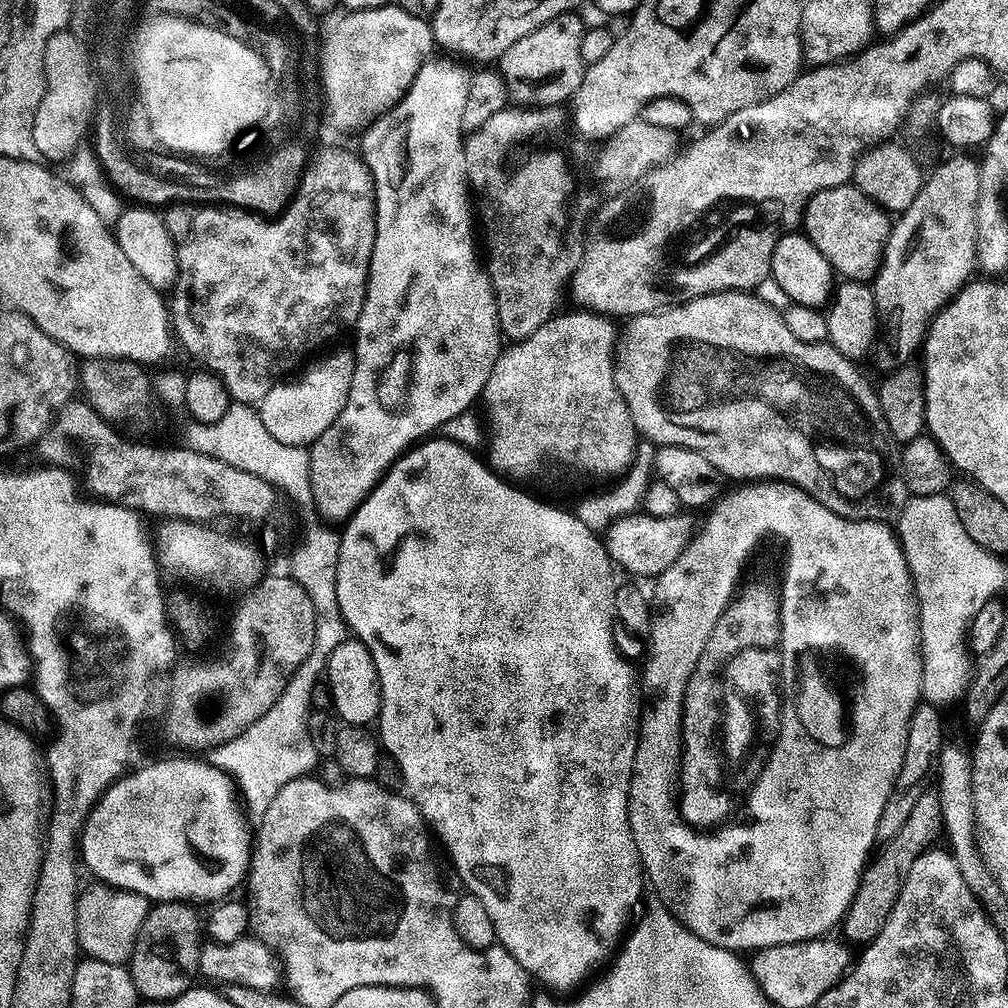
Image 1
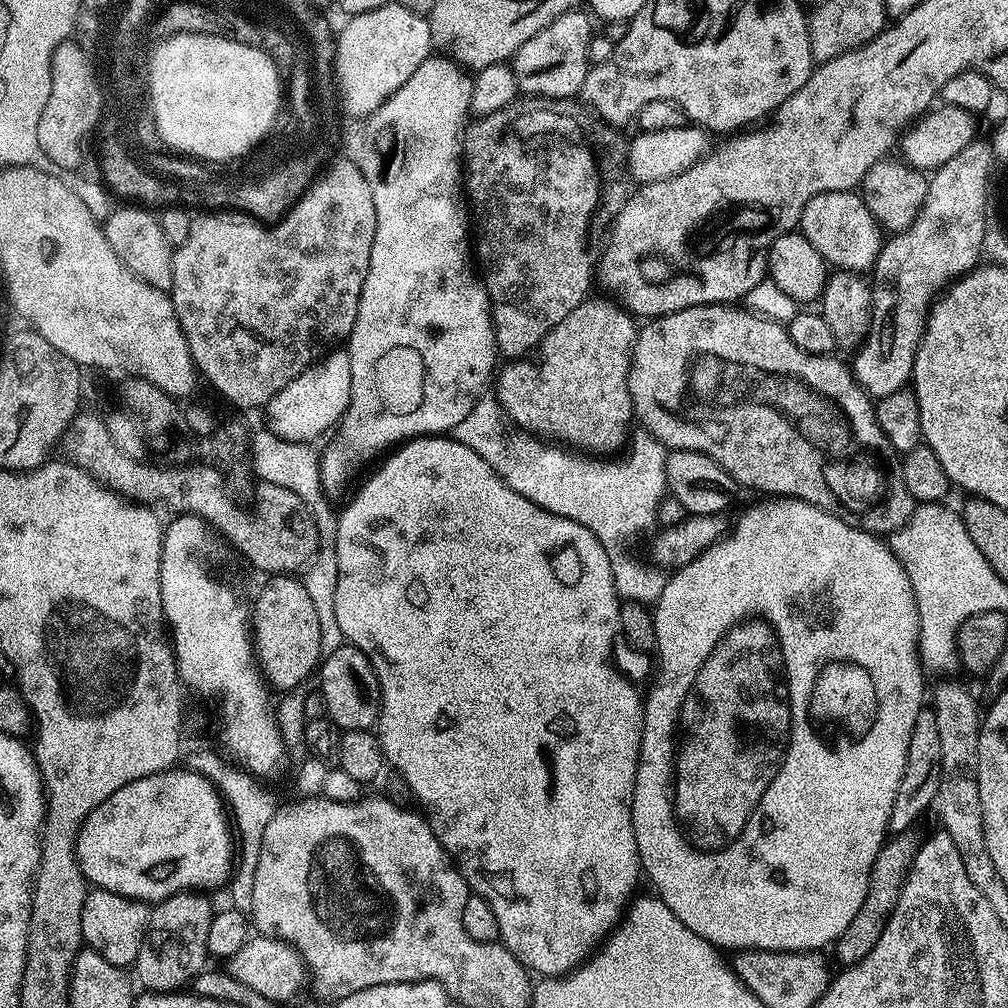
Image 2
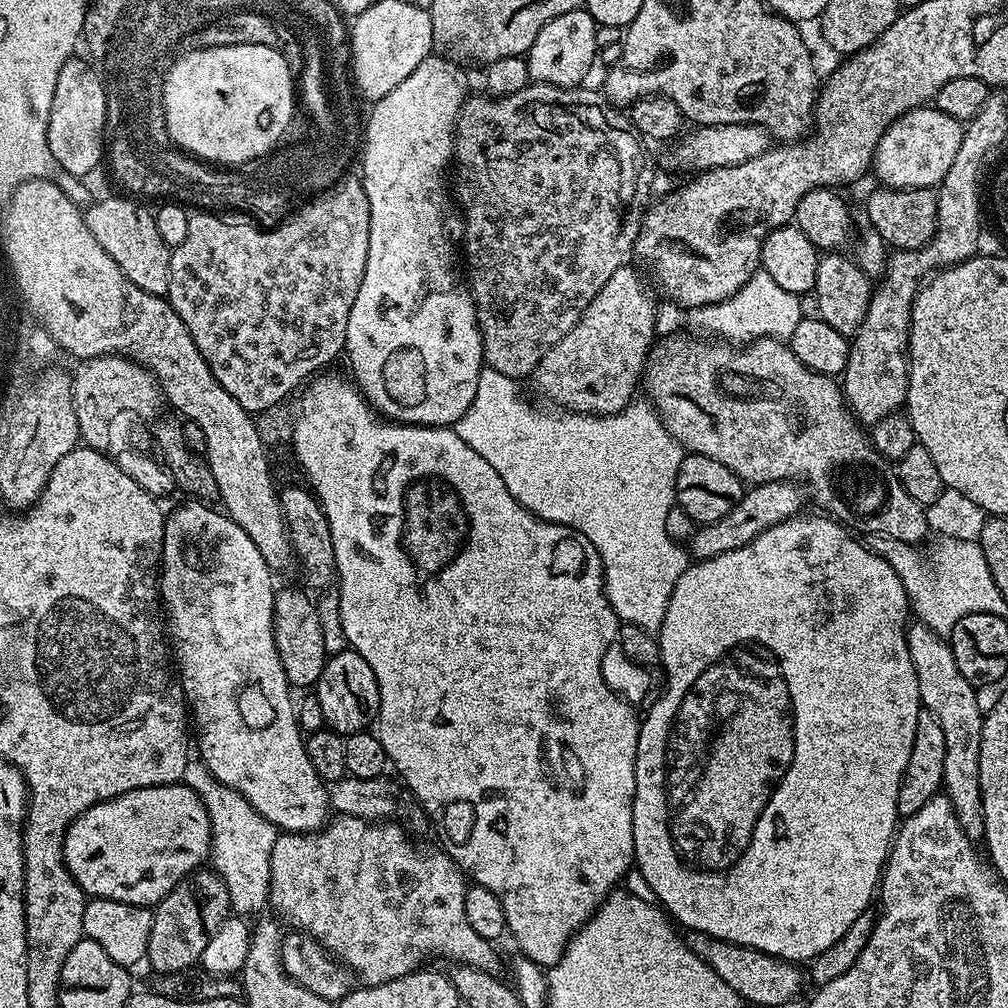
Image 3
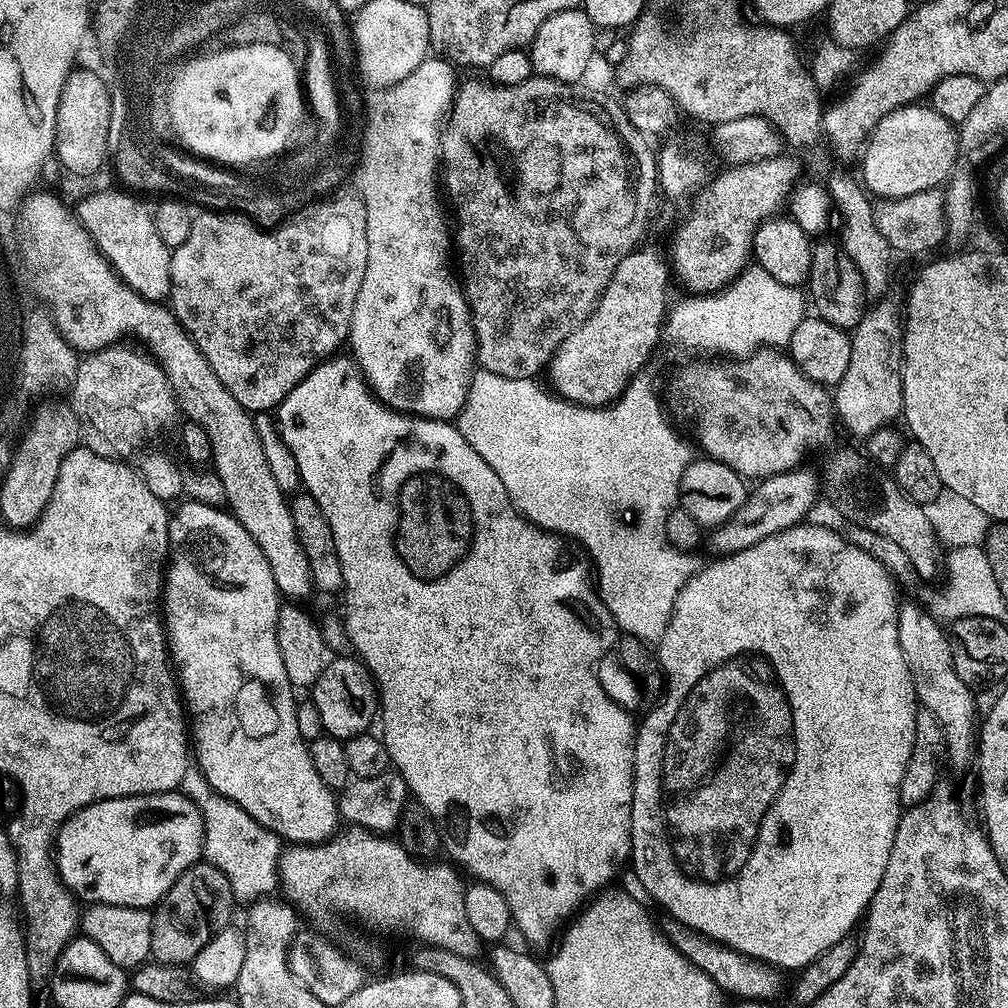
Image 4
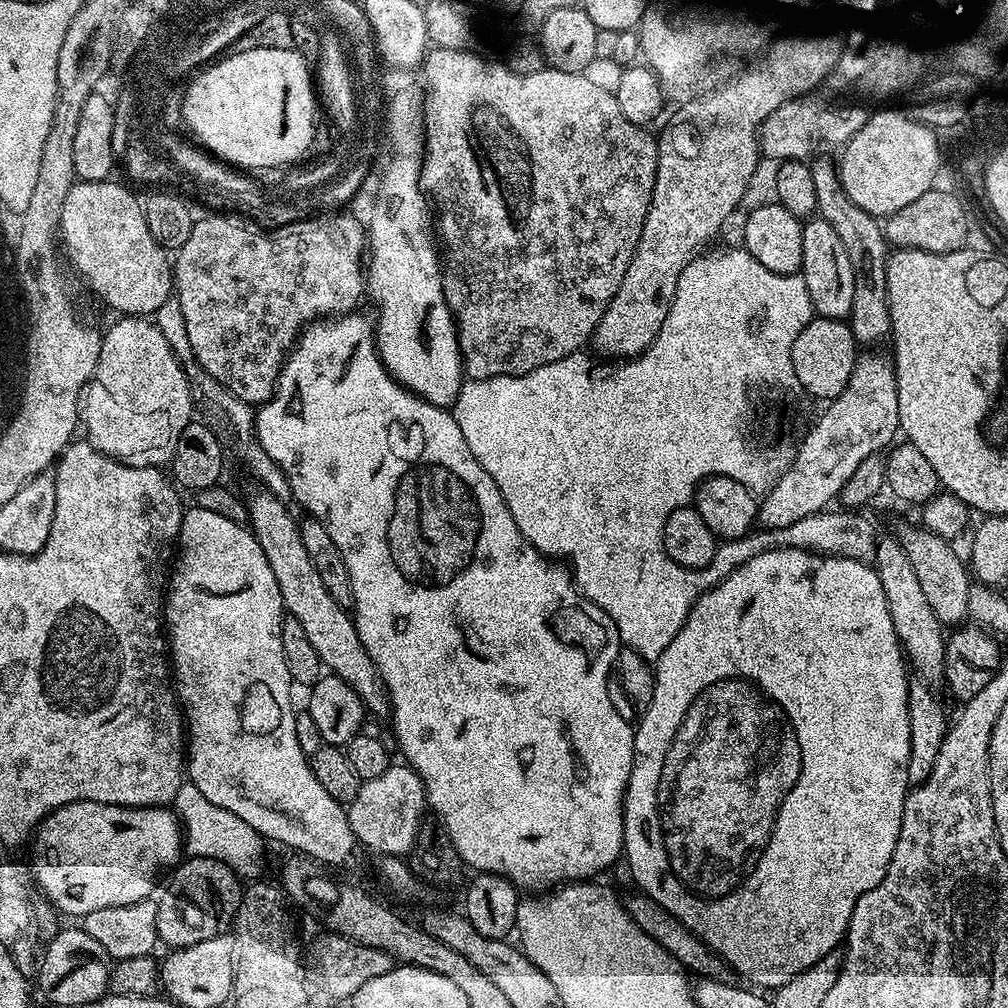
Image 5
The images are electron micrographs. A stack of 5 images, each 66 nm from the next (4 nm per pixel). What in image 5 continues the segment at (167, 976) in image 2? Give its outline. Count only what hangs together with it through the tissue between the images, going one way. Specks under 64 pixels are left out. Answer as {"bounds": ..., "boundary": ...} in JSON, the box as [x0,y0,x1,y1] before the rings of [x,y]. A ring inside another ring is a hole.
{"bounds":[156,855,242,950],"boundary":[[[189,855],[181,859],[180,863],[175,865],[174,873],[176,877],[172,880],[172,885],[159,893],[156,900],[156,909],[158,910],[158,926],[156,934],[161,945],[165,944],[165,949],[175,950],[178,948],[189,948],[198,942],[206,942],[210,938],[221,935],[223,924],[231,925],[236,912],[239,910],[242,895],[242,880],[233,868],[222,861],[214,858],[198,857]]]}

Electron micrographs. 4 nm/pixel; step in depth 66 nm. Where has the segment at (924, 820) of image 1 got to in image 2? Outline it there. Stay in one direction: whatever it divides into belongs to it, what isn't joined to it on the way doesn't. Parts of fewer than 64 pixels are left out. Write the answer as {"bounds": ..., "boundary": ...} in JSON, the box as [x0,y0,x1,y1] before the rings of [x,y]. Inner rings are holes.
{"bounds":[834,831,918,966],"boundary":[[[907,831],[885,839],[884,845],[880,848],[878,858],[874,858],[874,866],[870,870],[870,882],[866,890],[866,898],[862,898],[862,906],[858,906],[858,914],[854,914],[854,922],[850,922],[850,926],[846,926],[844,934],[838,937],[834,945],[836,960],[840,963],[840,966],[851,966],[862,962],[866,958],[866,954],[870,954],[870,950],[874,950],[874,942],[878,942],[878,938],[882,938],[882,930],[898,902],[898,894],[902,890],[904,879],[908,876],[912,859],[916,857],[918,840],[915,840],[912,835],[911,831]]]}

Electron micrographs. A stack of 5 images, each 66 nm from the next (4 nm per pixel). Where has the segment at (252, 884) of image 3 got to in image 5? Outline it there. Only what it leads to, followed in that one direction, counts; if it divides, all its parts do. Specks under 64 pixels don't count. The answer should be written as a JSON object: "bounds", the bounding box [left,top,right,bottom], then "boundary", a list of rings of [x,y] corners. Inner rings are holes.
{"bounds":[174,782,266,878],"boundary":[[[191,782],[181,783],[174,801],[174,811],[182,821],[184,848],[189,855],[222,861],[244,878],[253,874],[266,847],[263,837],[257,834],[254,826],[242,822],[238,814],[230,814],[230,810],[214,806],[214,802],[210,802],[202,790],[198,790],[198,786]]]}

